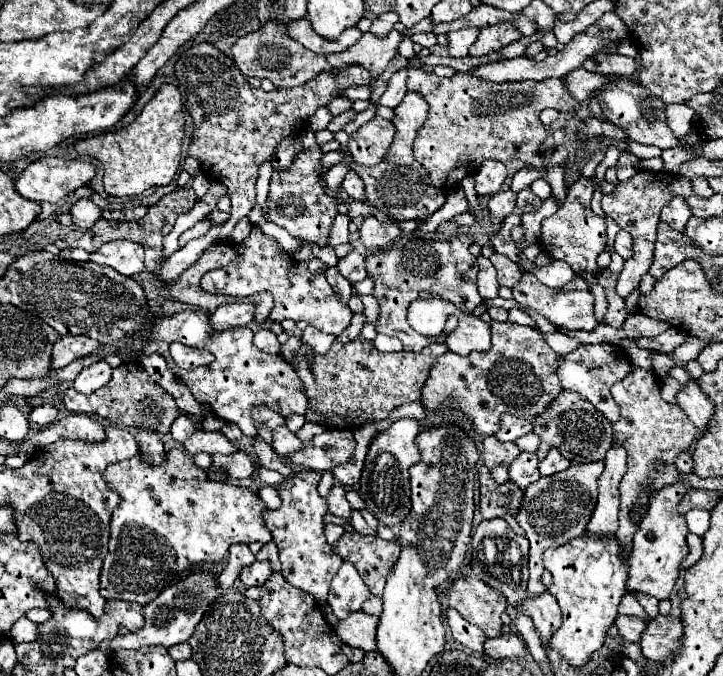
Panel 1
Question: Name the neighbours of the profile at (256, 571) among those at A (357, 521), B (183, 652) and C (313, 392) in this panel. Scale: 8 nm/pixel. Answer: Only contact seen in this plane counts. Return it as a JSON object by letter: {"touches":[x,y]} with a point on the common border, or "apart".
{"A":"apart","B":"apart","C":"apart"}

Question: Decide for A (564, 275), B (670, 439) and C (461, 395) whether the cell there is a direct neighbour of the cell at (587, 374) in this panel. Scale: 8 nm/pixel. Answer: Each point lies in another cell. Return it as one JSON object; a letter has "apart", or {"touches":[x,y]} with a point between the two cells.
{"A":"apart","B":{"touches":[613,397]},"C":{"touches":[557,374]}}

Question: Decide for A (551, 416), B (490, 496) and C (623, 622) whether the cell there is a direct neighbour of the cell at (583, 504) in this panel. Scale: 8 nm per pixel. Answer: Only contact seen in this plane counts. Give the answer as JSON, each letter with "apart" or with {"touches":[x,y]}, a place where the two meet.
{"A":{"touches":[588,462]},"B":{"touches":[520,503]},"C":"apart"}

